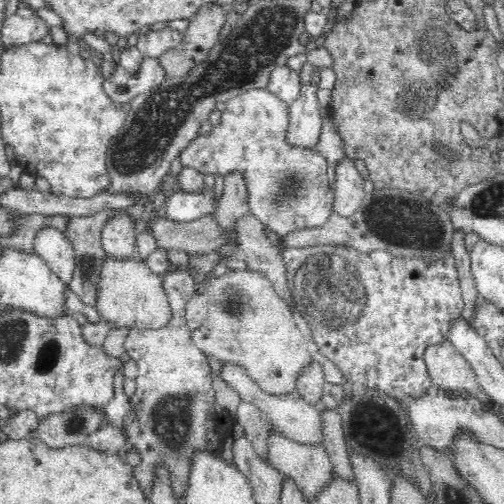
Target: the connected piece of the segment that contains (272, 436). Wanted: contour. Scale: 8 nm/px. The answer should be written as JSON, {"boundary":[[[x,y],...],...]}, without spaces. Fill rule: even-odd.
{"boundary":[[[271,427],[266,446],[266,458],[273,464],[274,468],[285,476],[296,481],[298,488],[304,493],[307,499],[314,496],[323,481],[333,472],[333,464],[329,454],[322,442],[298,442],[280,433],[276,428]]]}

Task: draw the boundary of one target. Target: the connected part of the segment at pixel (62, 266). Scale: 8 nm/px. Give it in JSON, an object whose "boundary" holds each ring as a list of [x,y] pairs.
{"boundary":[[[53,227],[40,228],[32,238],[31,250],[67,284],[72,280],[76,254],[63,231]]]}

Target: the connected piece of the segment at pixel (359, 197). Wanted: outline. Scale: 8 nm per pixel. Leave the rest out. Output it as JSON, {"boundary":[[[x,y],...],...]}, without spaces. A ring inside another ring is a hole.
{"boundary":[[[348,159],[342,160],[335,172],[333,212],[348,218],[357,212],[365,197],[363,171],[358,164]]]}

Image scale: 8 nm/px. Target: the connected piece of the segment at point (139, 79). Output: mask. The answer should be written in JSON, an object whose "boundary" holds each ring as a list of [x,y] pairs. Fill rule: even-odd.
{"boundary":[[[143,57],[142,62],[134,73],[117,63],[112,76],[104,79],[104,93],[115,103],[130,103],[134,96],[150,92],[151,88],[164,80],[164,70],[158,59]]]}

